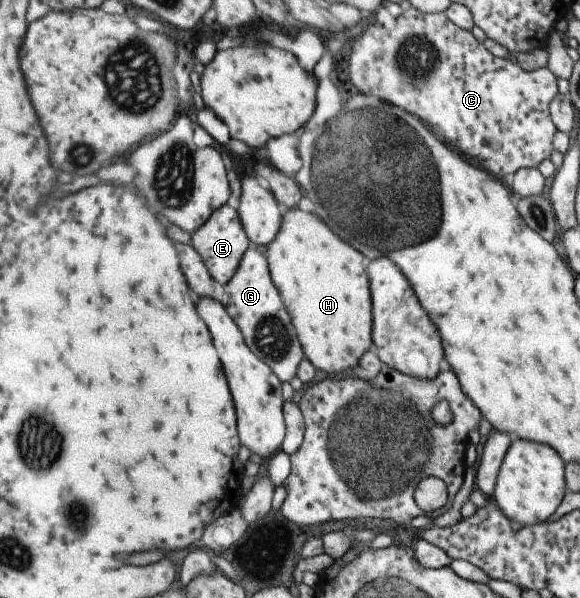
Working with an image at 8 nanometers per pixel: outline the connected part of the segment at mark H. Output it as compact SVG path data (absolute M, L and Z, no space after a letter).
M297 208L286 211L280 233L276 241L268 246L267 255L273 282L292 315L301 343L305 345L306 358L316 369L327 374L342 375L347 369L353 371L361 357L374 346L373 293L367 258L349 243L341 241L341 237L323 219Z

